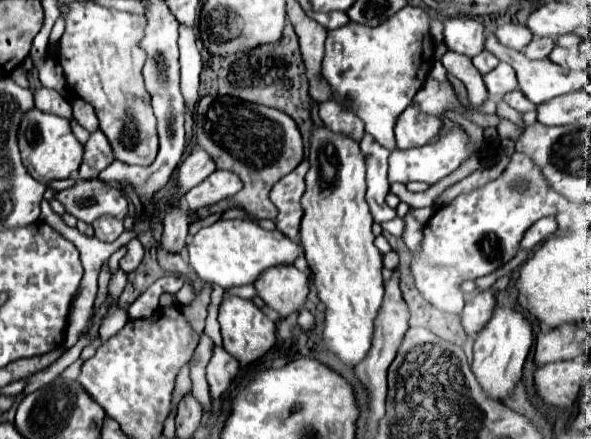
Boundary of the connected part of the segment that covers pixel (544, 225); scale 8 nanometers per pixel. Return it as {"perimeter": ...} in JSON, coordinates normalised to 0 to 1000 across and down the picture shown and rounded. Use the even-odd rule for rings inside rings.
{"perimeter":[[[937,492],[914,497],[910,506],[904,506],[904,510],[893,519],[893,528],[890,528],[890,538],[887,538],[880,565],[904,569],[914,551],[920,551],[924,542],[931,542],[941,524],[944,524],[944,510],[941,510],[941,497],[937,497]]]}

